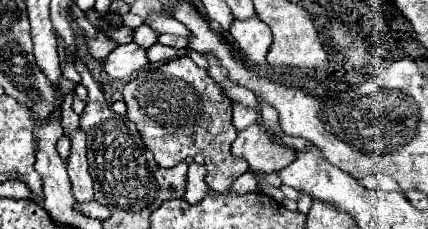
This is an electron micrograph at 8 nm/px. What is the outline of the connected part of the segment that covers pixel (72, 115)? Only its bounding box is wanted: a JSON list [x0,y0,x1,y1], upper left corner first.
[61,92,80,135]

